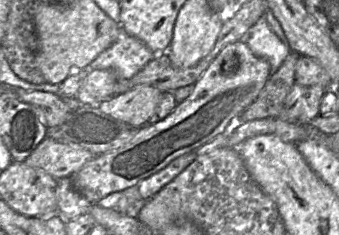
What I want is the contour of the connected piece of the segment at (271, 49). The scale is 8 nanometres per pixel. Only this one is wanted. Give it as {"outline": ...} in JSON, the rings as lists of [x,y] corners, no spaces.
{"outline":[[[265,17],[260,18],[246,33],[242,41],[259,58],[270,64],[271,74],[278,70],[292,52],[268,26]]]}

